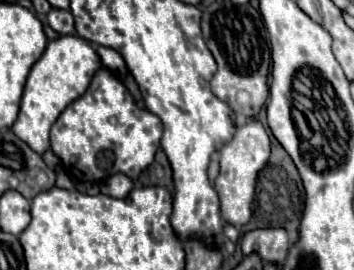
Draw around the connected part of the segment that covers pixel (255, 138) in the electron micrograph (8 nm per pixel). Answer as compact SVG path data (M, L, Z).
M250 120L242 126L236 126L234 138L220 148L220 174L214 182L218 194L220 194L220 204L222 204L222 218L240 228L244 226L250 216L252 216L252 200L254 200L254 190L256 190L256 178L262 166L270 158L270 140L264 130L264 126L258 120Z

